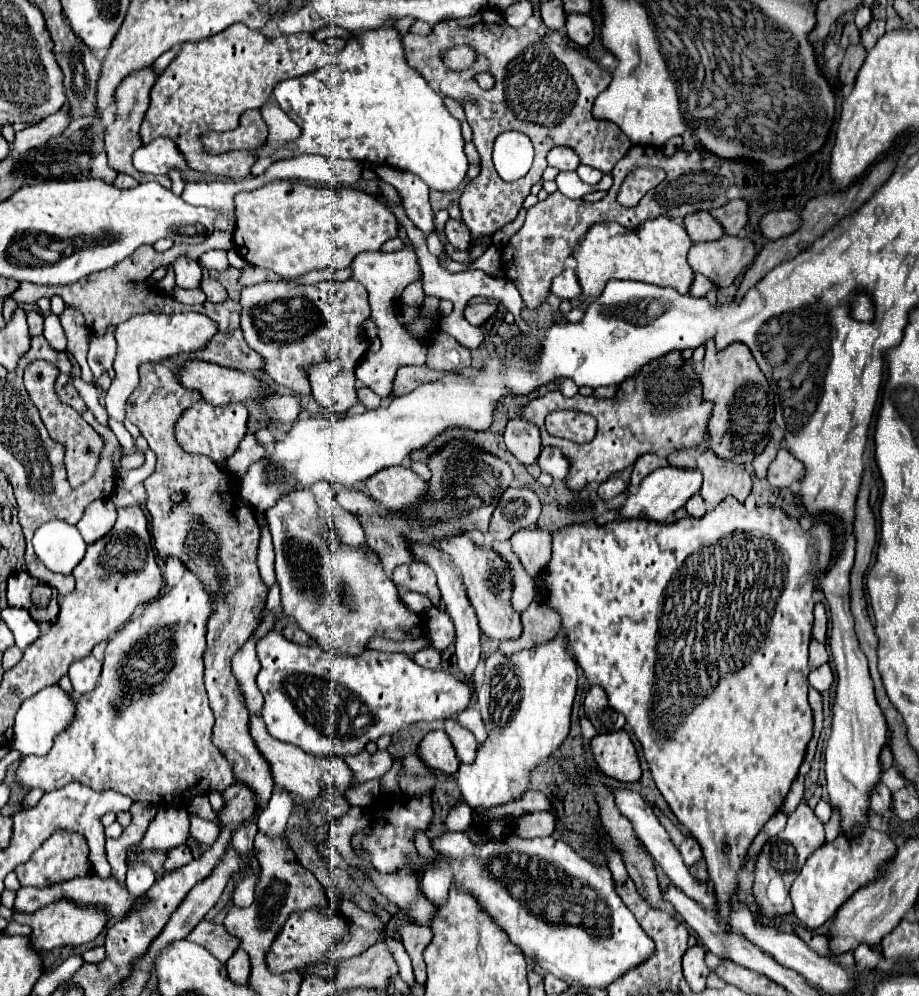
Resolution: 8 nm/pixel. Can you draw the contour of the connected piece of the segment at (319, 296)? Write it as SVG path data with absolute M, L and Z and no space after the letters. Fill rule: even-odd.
M353 278L345 282L327 280L309 286L291 280L245 286L241 290L241 306L245 342L265 356L263 372L277 384L299 394L311 392L303 374L307 364L333 360L341 368L353 368L367 350L367 340L357 328L371 316L369 294Z

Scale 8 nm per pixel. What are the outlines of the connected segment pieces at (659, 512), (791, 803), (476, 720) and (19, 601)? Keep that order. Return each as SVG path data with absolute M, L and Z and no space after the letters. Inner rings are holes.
M677 466L657 468L655 472L645 476L639 490L627 498L627 502L623 504L621 516L665 522L669 514L673 514L677 508L681 508L689 500L689 496L699 492L701 482L703 482L703 476L701 476L701 470L697 470L697 468L677 468Z
M799 774L791 786L791 789L783 803L783 808L781 808L785 814L790 814L796 809L796 806L799 805L803 798L804 790L804 776Z
M469 706L467 710L459 712L459 714L457 714L457 722L459 722L461 726L465 726L467 730L471 730L479 742L487 736L485 726L483 726L481 716L479 716L479 712L477 712L477 708L475 708L475 706Z
M13 572L7 580L7 602L13 608L25 608L31 612L32 618L37 622L47 622L53 624L57 616L53 614L41 614L41 610L31 602L31 590L37 586L39 582L33 580L33 576L29 576L27 572Z

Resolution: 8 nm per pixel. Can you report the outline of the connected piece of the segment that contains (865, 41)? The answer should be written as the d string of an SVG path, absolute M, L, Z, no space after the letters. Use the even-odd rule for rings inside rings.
M871 20L869 26L865 26L861 30L861 44L865 46L865 50L871 50L875 46L875 42L885 34L885 20Z

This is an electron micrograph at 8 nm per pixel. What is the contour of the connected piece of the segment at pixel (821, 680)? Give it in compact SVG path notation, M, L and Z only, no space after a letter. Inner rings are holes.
M825 662L825 664L821 664L819 668L811 670L811 674L809 674L809 684L811 684L813 688L817 688L819 692L827 690L827 688L833 684L833 670L831 670L831 664Z

